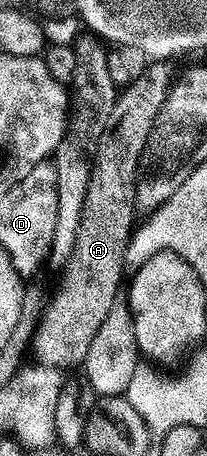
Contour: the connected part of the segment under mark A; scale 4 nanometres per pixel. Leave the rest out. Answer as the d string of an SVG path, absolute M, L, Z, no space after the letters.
M153 59L146 64L145 69L141 74L135 78L132 78L128 83L129 86L120 90L115 107L111 111L111 119L107 119L107 127L103 131L103 135L99 139L99 147L95 151L95 159L93 160L93 170L91 171L91 183L87 183L87 199L83 199L83 219L79 219L79 235L75 237L75 251L71 253L71 259L68 264L65 265L63 270L63 276L65 278L61 281L61 290L57 293L57 298L52 301L48 306L47 312L44 314L43 320L39 325L39 336L35 341L35 349L37 345L36 357L40 364L46 365L47 367L55 367L62 371L69 371L72 365L77 367L84 366L85 360L87 359L87 350L91 348L91 342L95 339L95 334L99 331L100 325L103 324L103 319L107 319L107 314L111 312L111 307L119 300L120 291L123 289L123 281L121 285L121 276L125 273L125 256L128 255L129 249L131 250L131 242L133 240L133 230L135 228L135 222L138 220L137 213L139 214L139 206L137 203L137 179L143 168L143 158L150 148L151 142L149 140L149 133L155 127L157 122L157 116L161 113L161 108L164 107L165 101L169 98L169 91L175 84L175 78L173 78L173 69L168 60L165 59Z

